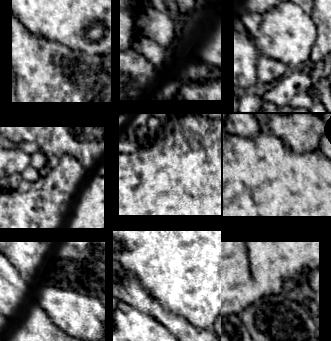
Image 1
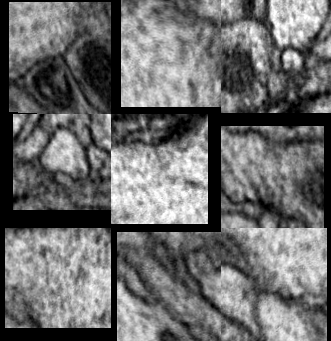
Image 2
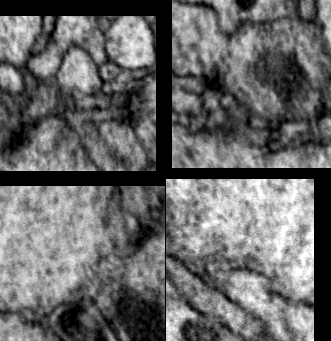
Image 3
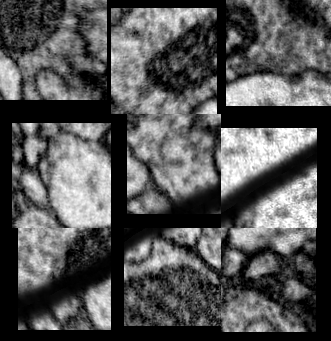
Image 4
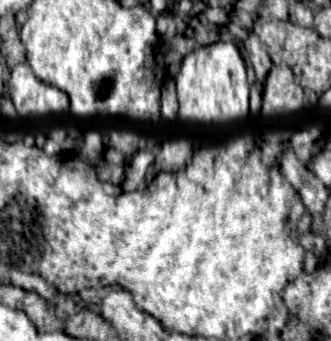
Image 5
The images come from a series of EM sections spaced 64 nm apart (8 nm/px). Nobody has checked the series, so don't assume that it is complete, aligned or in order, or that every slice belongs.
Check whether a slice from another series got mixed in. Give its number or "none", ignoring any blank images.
4

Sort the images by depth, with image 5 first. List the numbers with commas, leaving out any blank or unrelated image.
5, 3, 2, 1

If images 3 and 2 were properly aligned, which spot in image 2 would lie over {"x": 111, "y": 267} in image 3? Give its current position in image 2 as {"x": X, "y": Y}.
{"x": 77, "y": 21}

